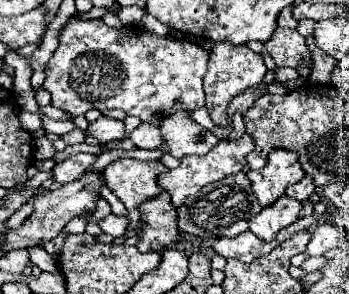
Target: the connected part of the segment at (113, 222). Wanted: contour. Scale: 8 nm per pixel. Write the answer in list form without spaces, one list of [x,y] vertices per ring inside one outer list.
[[[105,216],[99,220],[99,226],[105,234],[111,234],[111,236],[123,236],[127,232],[127,226],[129,226],[129,218],[127,216]]]

